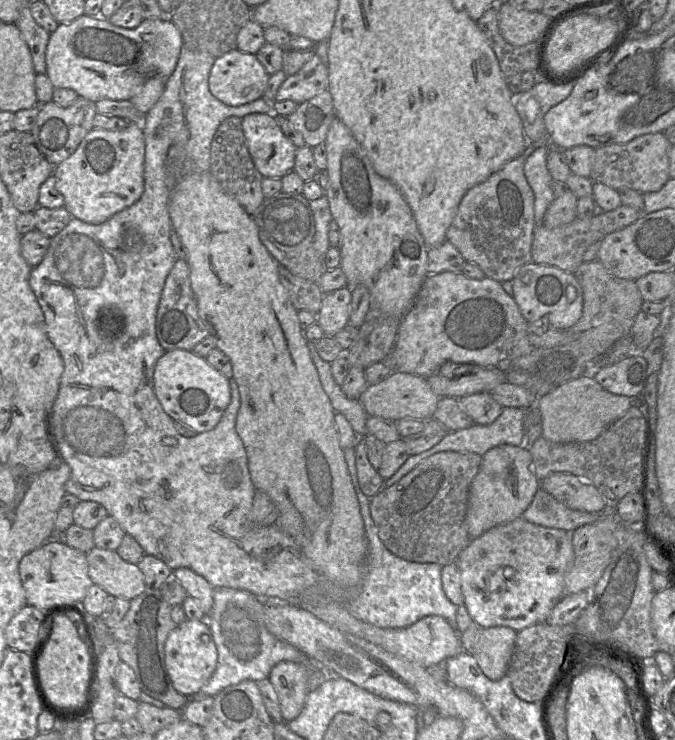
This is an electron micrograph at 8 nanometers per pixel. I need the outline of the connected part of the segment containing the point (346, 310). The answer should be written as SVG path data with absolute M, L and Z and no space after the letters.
M346 287L324 294L316 323L326 336L334 336L349 323L351 299L352 292Z

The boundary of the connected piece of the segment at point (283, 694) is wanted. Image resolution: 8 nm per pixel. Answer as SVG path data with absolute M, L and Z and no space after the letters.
M290 661L277 663L270 671L269 680L276 690L282 717L288 723L299 716L308 694L310 669Z

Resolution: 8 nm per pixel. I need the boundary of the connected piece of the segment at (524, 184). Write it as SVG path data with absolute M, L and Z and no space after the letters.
M523 157L511 160L484 182L468 190L446 233L446 240L461 253L465 262L476 264L485 277L500 283L511 281L522 265L532 261L534 194L523 166Z

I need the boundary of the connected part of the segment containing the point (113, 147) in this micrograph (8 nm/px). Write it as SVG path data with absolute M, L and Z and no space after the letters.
M129 122L122 131L91 130L77 150L54 168L56 189L64 197L64 207L73 218L88 224L101 224L132 206L144 192L145 139L141 122Z

